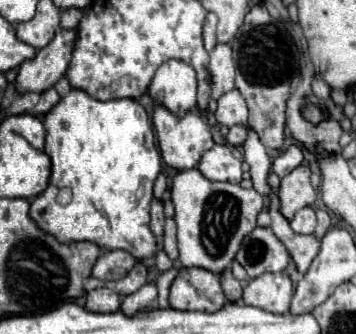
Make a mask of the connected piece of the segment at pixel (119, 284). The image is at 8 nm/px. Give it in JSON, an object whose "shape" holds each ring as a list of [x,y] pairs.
{"shape":[[[138,261],[138,263],[134,265],[134,269],[132,269],[124,279],[116,281],[116,291],[118,291],[118,293],[122,293],[122,295],[136,293],[142,285],[146,285],[146,277],[148,277],[146,267],[144,267],[144,263],[142,263],[142,261]]]}

